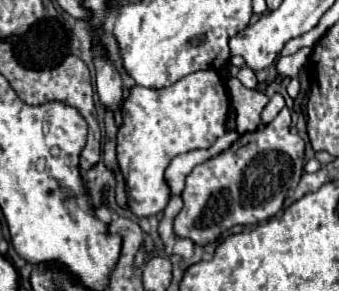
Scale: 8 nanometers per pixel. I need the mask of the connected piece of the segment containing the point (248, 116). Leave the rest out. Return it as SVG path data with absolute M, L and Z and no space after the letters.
M229 78L225 82L225 86L229 88L231 106L233 106L235 114L237 114L237 118L235 118L235 122L237 122L235 130L239 134L253 132L261 124L261 110L269 102L267 94L259 92L259 90L245 88L237 78Z

